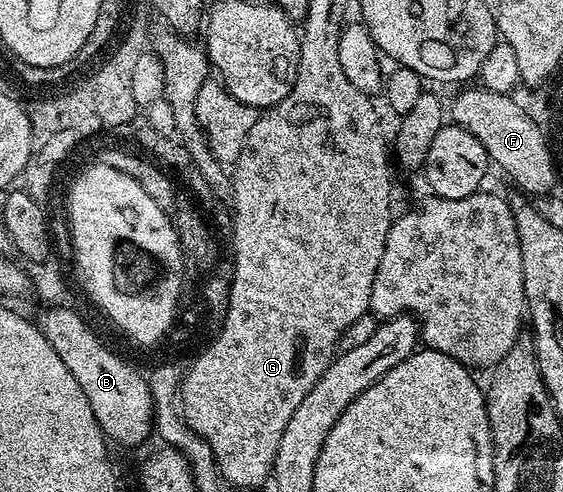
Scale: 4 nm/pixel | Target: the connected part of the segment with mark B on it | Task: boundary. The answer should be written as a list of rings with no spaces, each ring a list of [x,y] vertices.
[[[44,309],[37,315],[39,330],[44,334],[44,338],[48,338],[48,342],[52,342],[52,350],[60,354],[60,362],[64,362],[68,370],[72,370],[72,378],[80,382],[80,390],[84,390],[84,398],[88,398],[88,406],[92,406],[92,414],[96,414],[96,422],[106,435],[107,441],[114,443],[115,440],[118,444],[127,444],[128,447],[134,448],[152,436],[149,416],[153,404],[138,376],[104,351],[70,312]]]

